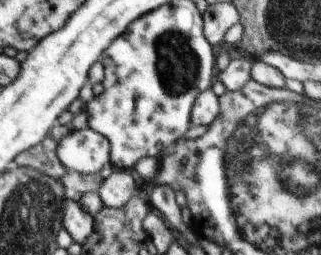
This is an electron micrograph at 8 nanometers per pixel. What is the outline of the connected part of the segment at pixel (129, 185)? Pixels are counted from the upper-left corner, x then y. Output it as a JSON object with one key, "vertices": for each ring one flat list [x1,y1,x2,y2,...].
{"vertices":[[115,169,108,178,103,179,98,193,105,207,118,209,123,208,133,195,138,193,138,190,139,187,131,172]]}

